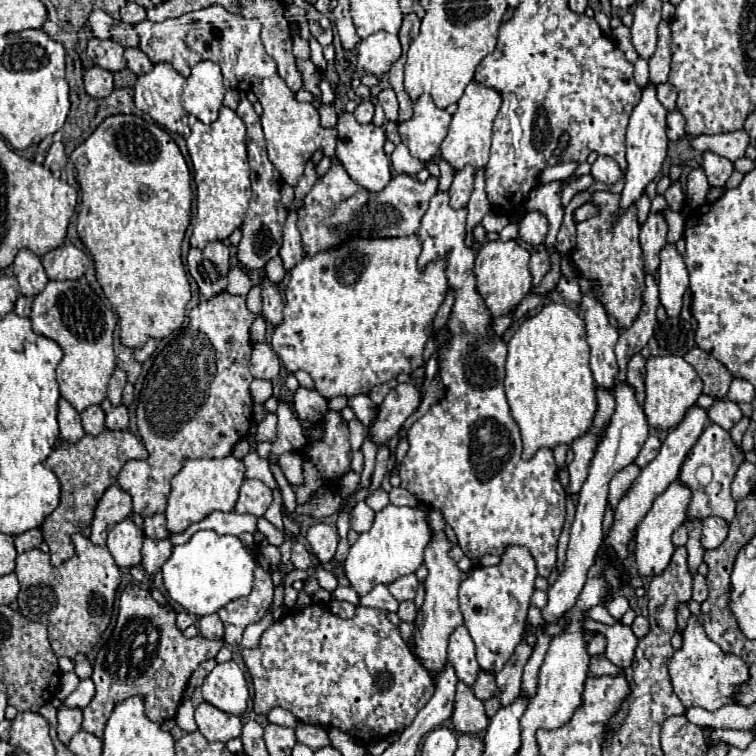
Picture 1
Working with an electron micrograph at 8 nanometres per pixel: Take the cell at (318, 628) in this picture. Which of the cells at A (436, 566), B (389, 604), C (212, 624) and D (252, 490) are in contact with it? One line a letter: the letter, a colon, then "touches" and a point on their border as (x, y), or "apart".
A: touches (420, 662)
B: touches (375, 607)
C: apart
D: apart

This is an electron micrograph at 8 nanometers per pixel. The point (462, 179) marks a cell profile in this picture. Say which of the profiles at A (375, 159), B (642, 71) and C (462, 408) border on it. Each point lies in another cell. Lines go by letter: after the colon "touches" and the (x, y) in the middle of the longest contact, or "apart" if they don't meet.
A: apart
B: apart
C: touches (451, 205)

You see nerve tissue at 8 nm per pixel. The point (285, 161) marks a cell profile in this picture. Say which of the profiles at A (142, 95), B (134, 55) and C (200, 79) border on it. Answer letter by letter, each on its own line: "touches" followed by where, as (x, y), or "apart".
A: touches (172, 67)
B: touches (146, 55)
C: touches (214, 63)

